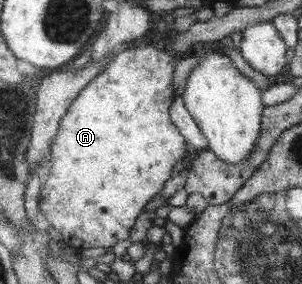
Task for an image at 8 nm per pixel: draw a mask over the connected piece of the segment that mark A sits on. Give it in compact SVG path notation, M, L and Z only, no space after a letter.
M146 45L141 48L128 48L117 54L105 69L96 77L86 89L84 93L79 95L74 103L71 105L72 109L64 116L59 129L59 135L53 141L50 153L50 174L48 179L42 186L41 195L39 196L39 211L42 222L47 225L54 226L62 235L63 240L75 248L77 251L80 249L92 249L92 247L111 248L118 245L120 241L129 239L132 233L132 227L136 225L138 217L141 217L142 209L159 195L175 174L174 167L184 161L185 156L188 155L188 142L187 138L180 133L178 126L172 123L170 119L171 107L174 101L174 71L178 67L178 59L174 53L166 53L160 51L154 45Z

